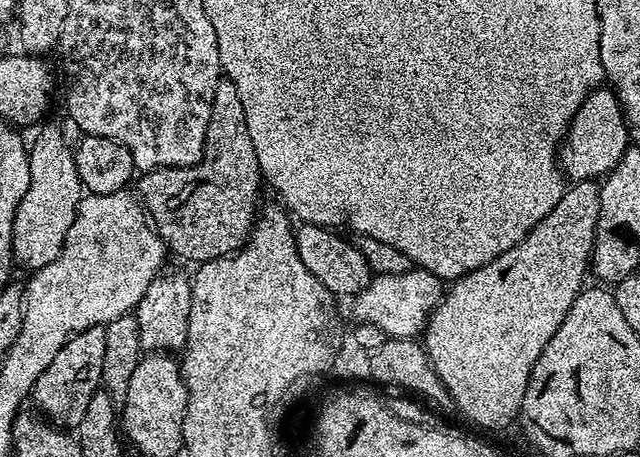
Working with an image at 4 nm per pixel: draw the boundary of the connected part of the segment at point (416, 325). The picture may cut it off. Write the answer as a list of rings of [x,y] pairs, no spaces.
[[[410,267],[406,273],[399,275],[379,273],[352,298],[352,320],[375,323],[375,327],[383,327],[386,338],[416,338],[429,322],[434,307],[441,301],[442,292],[441,278],[420,267]]]

